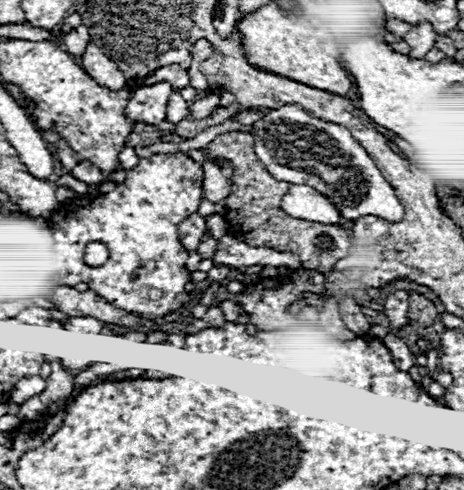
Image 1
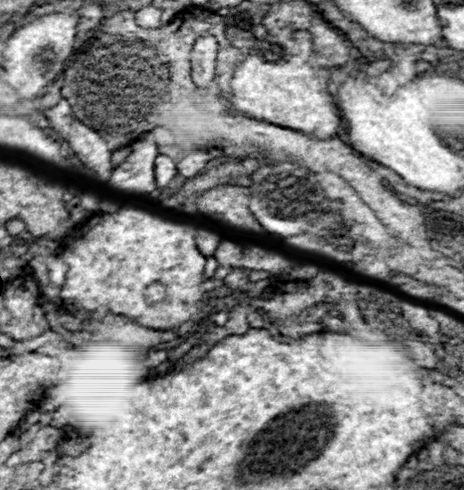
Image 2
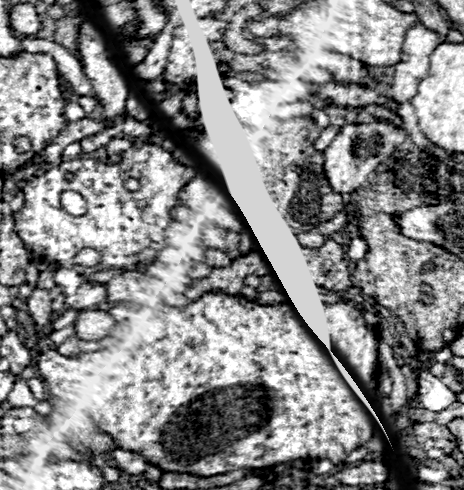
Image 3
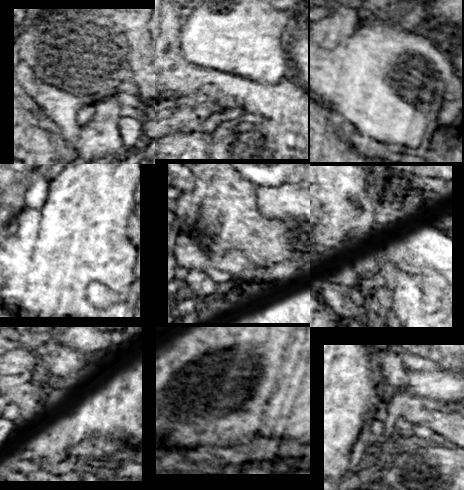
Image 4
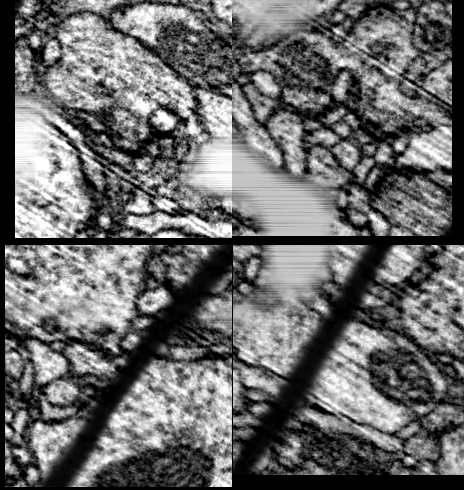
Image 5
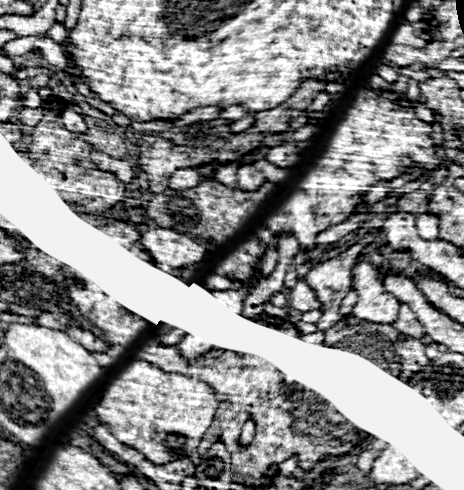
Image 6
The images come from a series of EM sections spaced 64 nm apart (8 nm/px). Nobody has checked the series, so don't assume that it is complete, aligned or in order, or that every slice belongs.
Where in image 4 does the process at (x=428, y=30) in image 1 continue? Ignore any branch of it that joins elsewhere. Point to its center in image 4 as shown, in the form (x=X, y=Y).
(x=328, y=33)

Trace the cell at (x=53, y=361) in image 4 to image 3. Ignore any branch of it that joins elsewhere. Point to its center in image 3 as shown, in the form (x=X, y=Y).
(x=92, y=325)

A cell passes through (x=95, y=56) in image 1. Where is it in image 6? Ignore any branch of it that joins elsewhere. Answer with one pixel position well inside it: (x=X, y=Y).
(x=374, y=306)

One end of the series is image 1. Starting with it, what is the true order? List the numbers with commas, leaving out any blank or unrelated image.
1, 2, 4, 6, 5, 3

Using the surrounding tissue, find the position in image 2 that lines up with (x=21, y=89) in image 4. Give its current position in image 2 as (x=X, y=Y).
(x=58, y=133)

